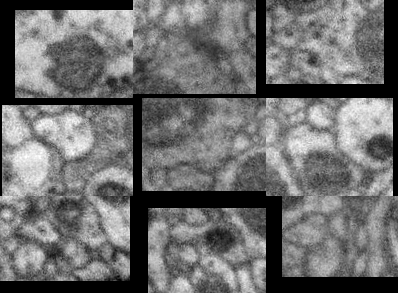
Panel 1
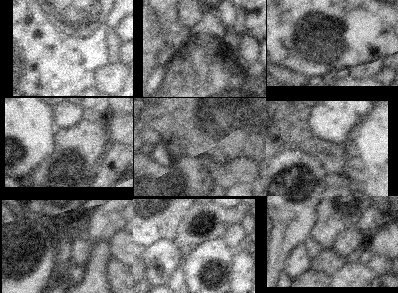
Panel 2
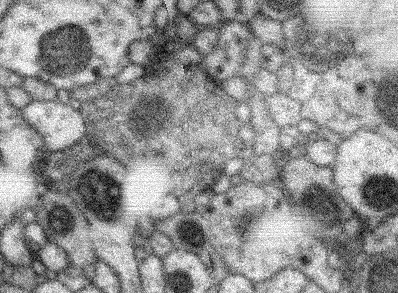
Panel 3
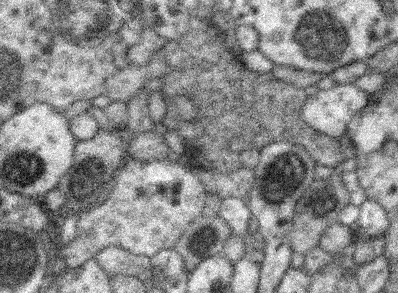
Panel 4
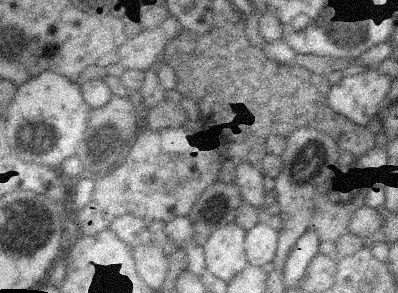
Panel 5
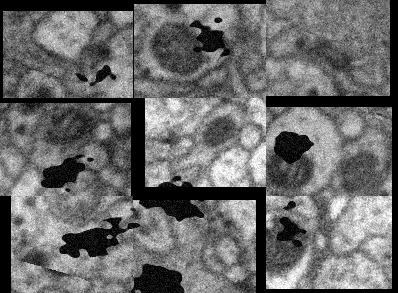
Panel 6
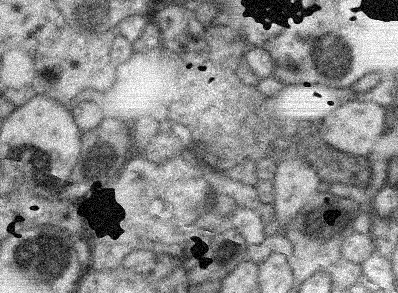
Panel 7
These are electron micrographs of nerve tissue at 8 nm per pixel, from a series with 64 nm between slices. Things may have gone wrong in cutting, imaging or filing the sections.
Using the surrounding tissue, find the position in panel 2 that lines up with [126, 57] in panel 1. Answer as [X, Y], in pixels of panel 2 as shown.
[272, 33]

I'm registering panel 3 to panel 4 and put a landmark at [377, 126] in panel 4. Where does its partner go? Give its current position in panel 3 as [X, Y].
[8, 142]

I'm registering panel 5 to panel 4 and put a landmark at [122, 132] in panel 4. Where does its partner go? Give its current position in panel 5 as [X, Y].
[135, 99]

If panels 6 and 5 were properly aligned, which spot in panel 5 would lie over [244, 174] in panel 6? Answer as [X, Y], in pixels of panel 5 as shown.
[240, 254]

